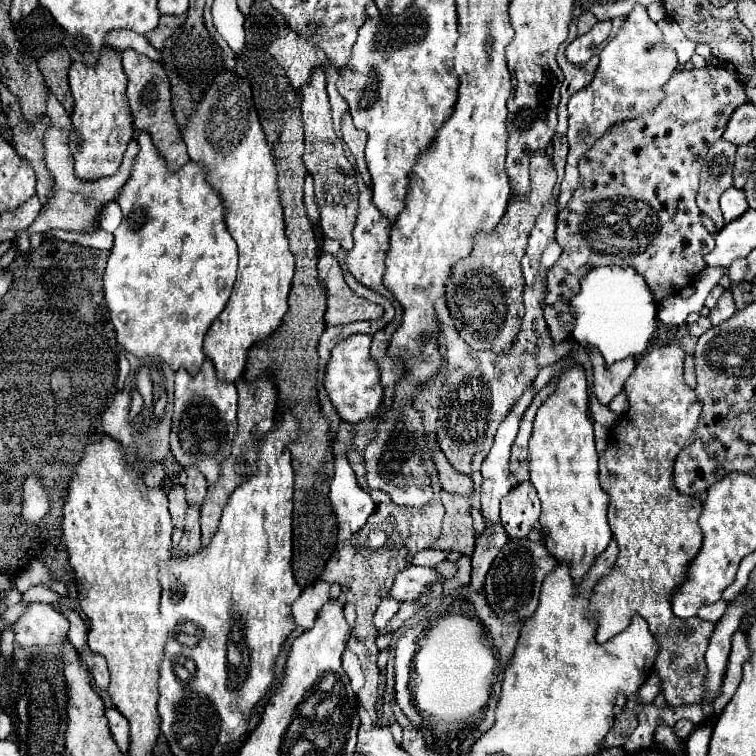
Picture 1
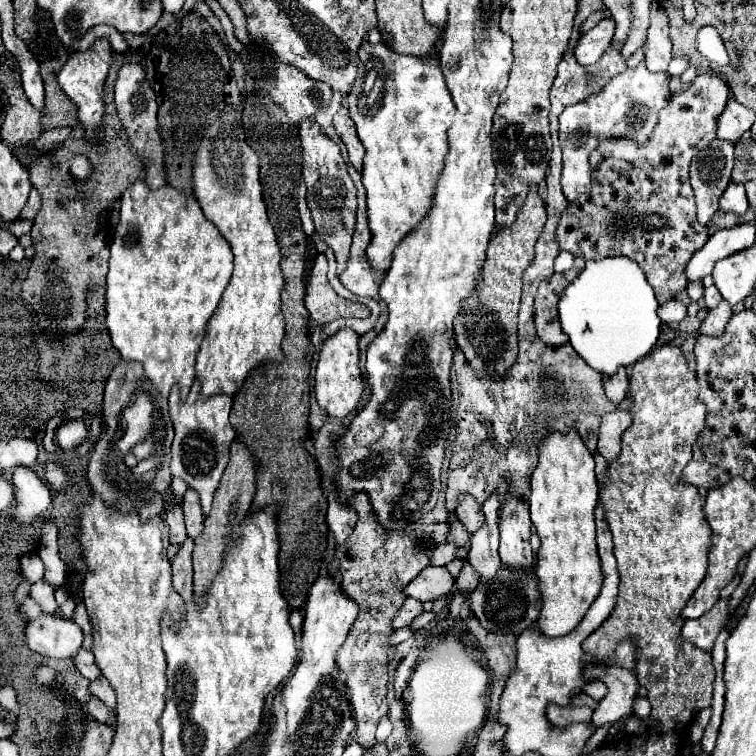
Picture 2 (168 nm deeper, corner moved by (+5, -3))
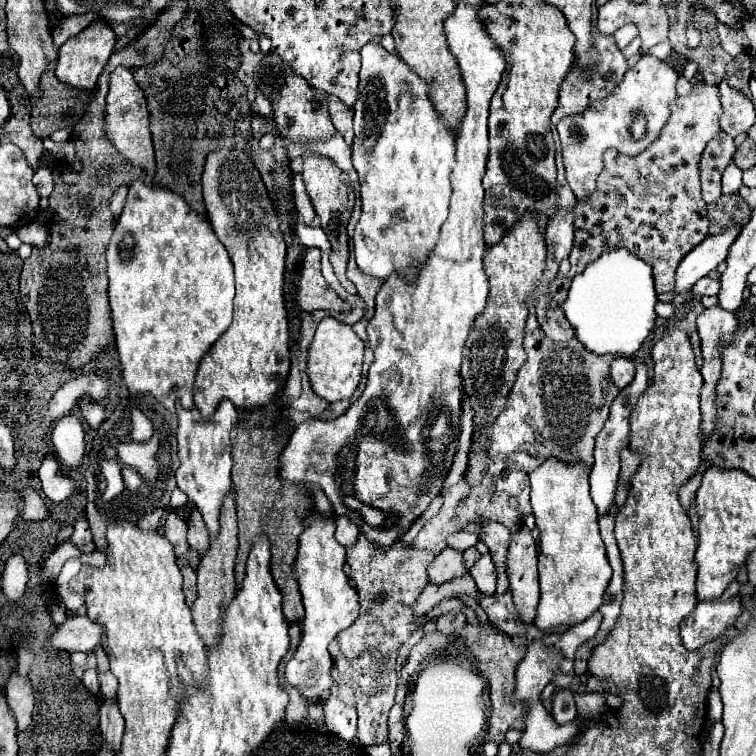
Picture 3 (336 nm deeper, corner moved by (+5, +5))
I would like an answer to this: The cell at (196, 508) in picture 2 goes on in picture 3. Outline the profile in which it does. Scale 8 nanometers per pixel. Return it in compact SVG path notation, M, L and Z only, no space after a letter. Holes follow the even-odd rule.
M193 509L191 517L189 517L189 545L193 551L197 551L199 557L203 557L209 549L209 531L197 509Z

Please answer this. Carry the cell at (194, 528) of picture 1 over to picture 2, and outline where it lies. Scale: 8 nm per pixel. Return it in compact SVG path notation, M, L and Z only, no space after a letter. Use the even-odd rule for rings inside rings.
M187 537L181 545L179 553L171 559L173 567L173 589L183 597L191 599L193 595L193 565L191 565L191 553L193 553L193 539Z

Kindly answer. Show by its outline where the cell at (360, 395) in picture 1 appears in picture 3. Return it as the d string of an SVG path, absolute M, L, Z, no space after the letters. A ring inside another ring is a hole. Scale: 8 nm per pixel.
M325 317L319 323L315 337L313 337L309 351L307 351L307 375L309 375L313 391L319 397L327 399L329 403L349 399L361 381L363 351L365 351L365 345L355 335L351 325L345 325L333 317Z

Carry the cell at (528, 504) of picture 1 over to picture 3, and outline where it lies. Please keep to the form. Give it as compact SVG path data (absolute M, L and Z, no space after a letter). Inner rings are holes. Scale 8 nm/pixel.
M527 529L511 533L511 545L507 553L507 575L511 581L511 595L519 609L519 619L525 625L533 625L539 603L537 581L537 547Z

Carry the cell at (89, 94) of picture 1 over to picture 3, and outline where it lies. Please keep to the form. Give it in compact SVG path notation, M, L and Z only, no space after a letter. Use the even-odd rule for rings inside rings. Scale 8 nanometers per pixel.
M103 19L93 21L87 29L83 29L83 33L71 37L71 41L65 41L61 45L55 75L59 77L59 81L69 83L73 87L93 89L95 83L97 83L99 73L103 71L103 67L107 65L107 61L109 61L109 57L113 53L113 45L115 45L115 33L109 27L109 23L103 21Z

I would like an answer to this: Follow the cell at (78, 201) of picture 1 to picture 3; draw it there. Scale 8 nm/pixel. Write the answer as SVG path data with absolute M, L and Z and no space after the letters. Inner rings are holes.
M35 221L29 225L19 227L19 239L23 243L35 245L35 247L45 247L49 239L49 226L46 222Z

